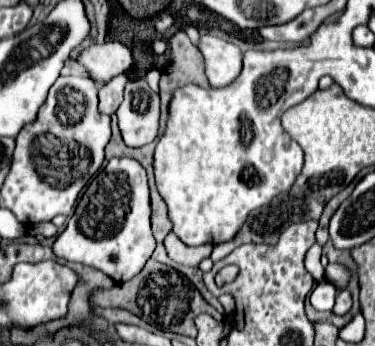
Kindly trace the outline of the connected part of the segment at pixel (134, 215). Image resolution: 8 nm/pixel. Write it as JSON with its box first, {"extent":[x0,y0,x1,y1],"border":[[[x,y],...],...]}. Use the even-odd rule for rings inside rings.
{"extent":[53,157,155,283],"border":[[[113,157],[83,189],[75,213],[53,243],[53,253],[65,261],[95,267],[115,283],[129,281],[143,269],[155,249],[149,215],[151,203],[145,169],[135,159]],[[107,257],[115,257],[115,265],[107,265]]]}

